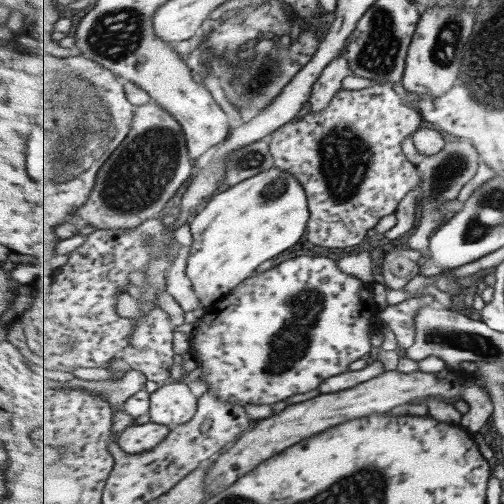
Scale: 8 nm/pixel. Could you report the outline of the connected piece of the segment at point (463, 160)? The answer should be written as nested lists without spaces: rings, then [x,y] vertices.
[[[412,136],[405,139],[404,152],[408,159],[416,164],[416,167],[420,169],[420,174],[423,179],[423,184],[420,186],[419,206],[421,207],[421,220],[419,220],[418,226],[415,228],[414,233],[407,239],[407,245],[409,249],[419,250],[423,256],[431,257],[430,240],[433,230],[437,226],[443,226],[443,218],[445,214],[454,211],[448,207],[442,207],[448,200],[456,200],[458,202],[459,195],[467,183],[471,182],[471,179],[477,175],[479,166],[481,166],[481,156],[477,148],[473,148],[473,144],[467,142],[451,142],[447,144],[441,152],[437,154],[431,154],[431,156],[425,156],[417,150],[415,142]]]

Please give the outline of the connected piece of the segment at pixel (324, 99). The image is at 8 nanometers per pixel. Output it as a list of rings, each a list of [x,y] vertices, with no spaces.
[[[341,54],[329,63],[321,78],[318,78],[315,86],[313,86],[310,112],[323,112],[333,100],[335,94],[342,89],[343,80],[352,75],[348,58],[345,55]]]

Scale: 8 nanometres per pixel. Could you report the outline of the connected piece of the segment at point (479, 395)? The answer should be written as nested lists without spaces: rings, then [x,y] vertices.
[[[475,383],[465,387],[463,400],[470,406],[467,413],[461,416],[458,423],[463,430],[477,433],[485,426],[485,422],[491,418],[493,414],[493,402],[489,392],[485,391],[481,385]]]

